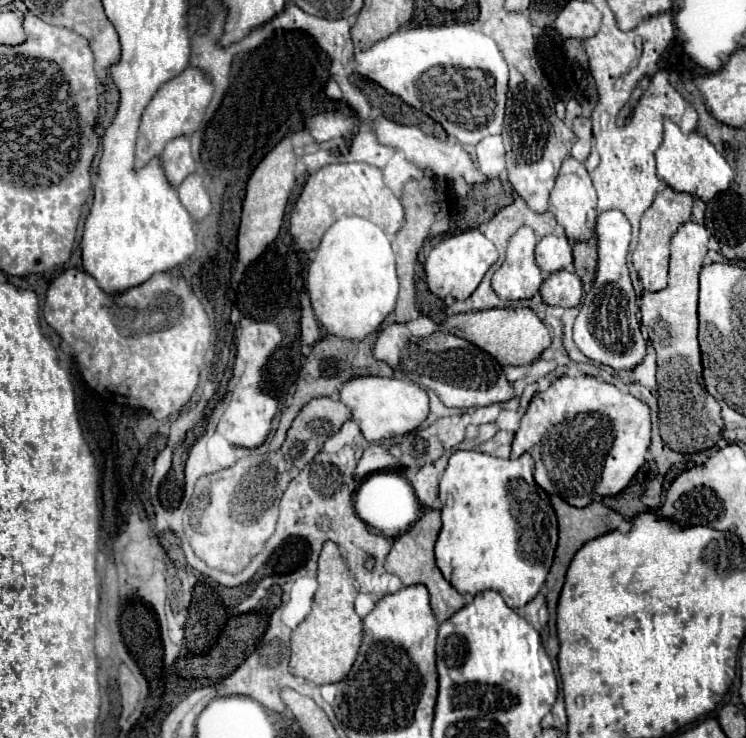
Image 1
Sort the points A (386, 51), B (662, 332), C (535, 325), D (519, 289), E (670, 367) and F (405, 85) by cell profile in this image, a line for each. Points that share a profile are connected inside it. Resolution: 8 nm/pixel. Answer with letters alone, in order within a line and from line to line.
A F
B E
C
D

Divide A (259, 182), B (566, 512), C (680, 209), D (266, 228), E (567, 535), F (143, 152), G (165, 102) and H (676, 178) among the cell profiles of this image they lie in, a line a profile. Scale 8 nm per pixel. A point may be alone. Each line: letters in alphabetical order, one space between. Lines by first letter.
A D
B E
C
F G
H

